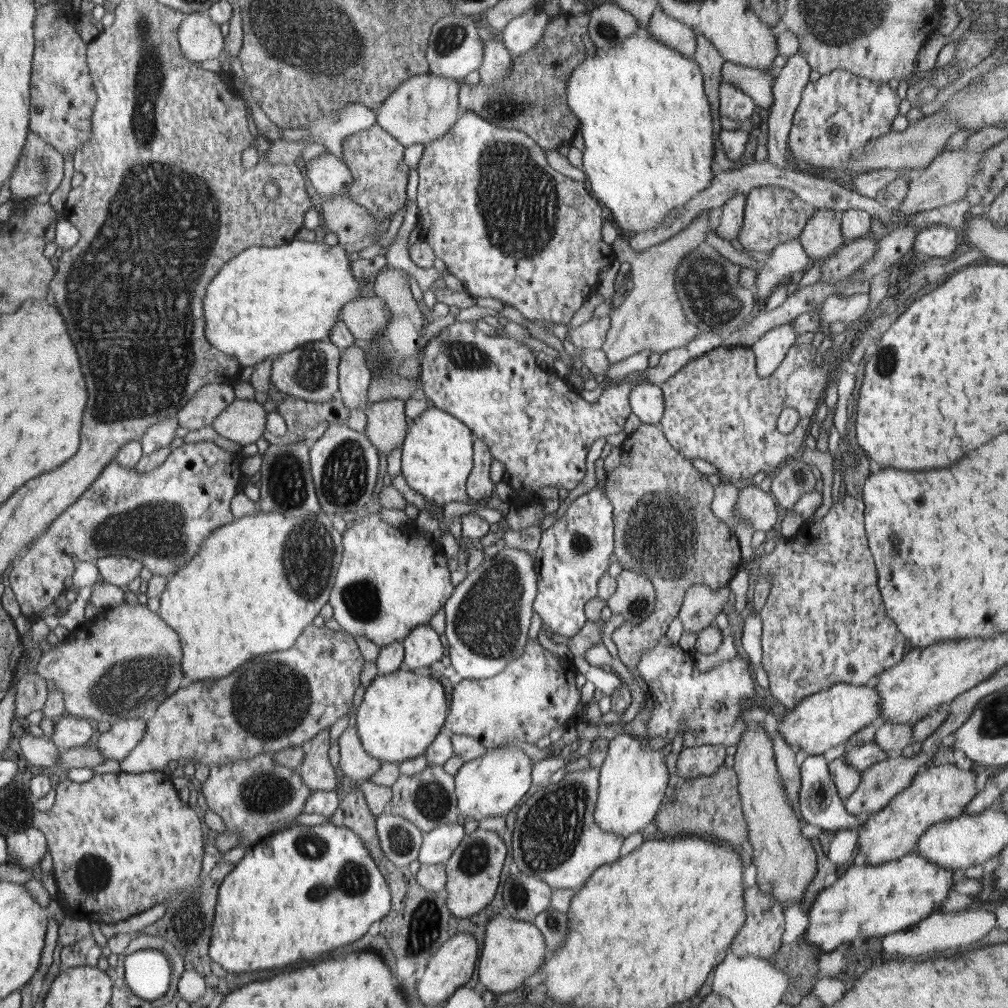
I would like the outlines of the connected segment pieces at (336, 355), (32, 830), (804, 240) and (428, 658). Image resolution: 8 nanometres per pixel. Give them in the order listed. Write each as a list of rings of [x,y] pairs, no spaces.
[[[307,342],[292,352],[276,356],[270,380],[280,392],[312,402],[339,397],[339,364],[342,350],[332,342]]]
[[[32,825],[25,831],[9,835],[7,841],[9,854],[15,854],[17,863],[23,868],[34,868],[38,871],[47,848],[47,840],[42,832]]]
[[[817,209],[798,239],[810,260],[828,258],[846,242],[841,231],[840,213]]]
[[[428,624],[416,626],[403,642],[405,650],[403,661],[411,669],[430,666],[432,662],[441,660],[442,652],[444,652],[440,636]]]

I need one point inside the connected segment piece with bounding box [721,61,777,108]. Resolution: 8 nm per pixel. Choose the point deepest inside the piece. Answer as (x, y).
(757, 83)

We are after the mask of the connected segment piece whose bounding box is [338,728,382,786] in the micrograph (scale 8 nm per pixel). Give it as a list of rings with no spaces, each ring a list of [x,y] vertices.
[[[356,728],[344,730],[339,737],[338,771],[344,773],[350,786],[368,781],[381,767],[381,760],[370,756],[362,746]]]

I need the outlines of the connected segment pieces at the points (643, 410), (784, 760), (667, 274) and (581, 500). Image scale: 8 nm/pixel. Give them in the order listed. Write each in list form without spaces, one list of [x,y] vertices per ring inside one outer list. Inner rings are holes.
[[[633,375],[629,405],[642,423],[656,425],[664,412],[663,392],[659,385],[647,381],[644,377]]]
[[[778,733],[776,737],[769,736],[774,745],[778,772],[782,777],[789,802],[800,800],[801,770],[796,765],[796,757],[793,748]]]
[[[710,210],[700,213],[686,228],[665,240],[664,242],[653,245],[643,252],[635,252],[628,241],[629,235],[620,232],[611,245],[616,258],[622,262],[628,262],[631,266],[633,288],[628,294],[626,300],[616,308],[613,308],[609,317],[611,325],[608,329],[606,340],[602,345],[602,350],[609,358],[611,363],[620,362],[633,354],[642,352],[643,350],[651,350],[662,355],[669,350],[679,349],[692,342],[700,333],[697,326],[688,322],[685,312],[683,311],[681,302],[678,300],[678,292],[676,292],[675,276],[677,266],[684,260],[685,254],[690,254],[695,248],[698,248],[706,236],[710,234]]]
[[[597,482],[593,490],[578,496],[570,504],[560,521],[554,522],[553,526],[541,532],[539,547],[534,554],[537,559],[537,595],[533,602],[533,612],[541,616],[542,625],[548,626],[554,635],[573,638],[587,622],[585,604],[597,596],[599,580],[604,573],[608,572],[614,557],[615,537],[612,510],[608,495],[600,490]]]

